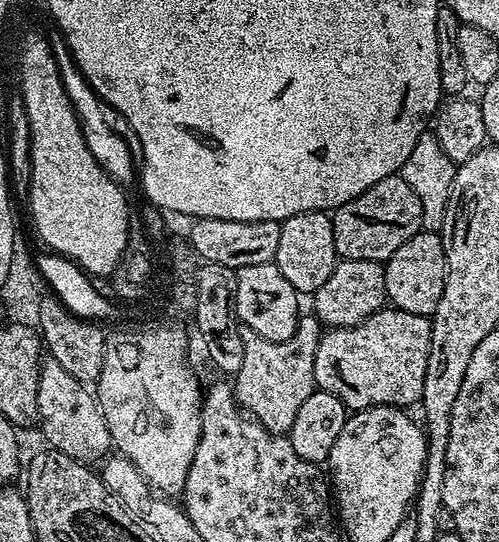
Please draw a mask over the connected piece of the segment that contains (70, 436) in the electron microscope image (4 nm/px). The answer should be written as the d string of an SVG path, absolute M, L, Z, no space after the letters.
M46 359L39 374L37 391L37 418L39 429L45 435L50 449L62 452L82 462L101 462L110 455L113 439L96 395L86 385L80 384L59 362Z

